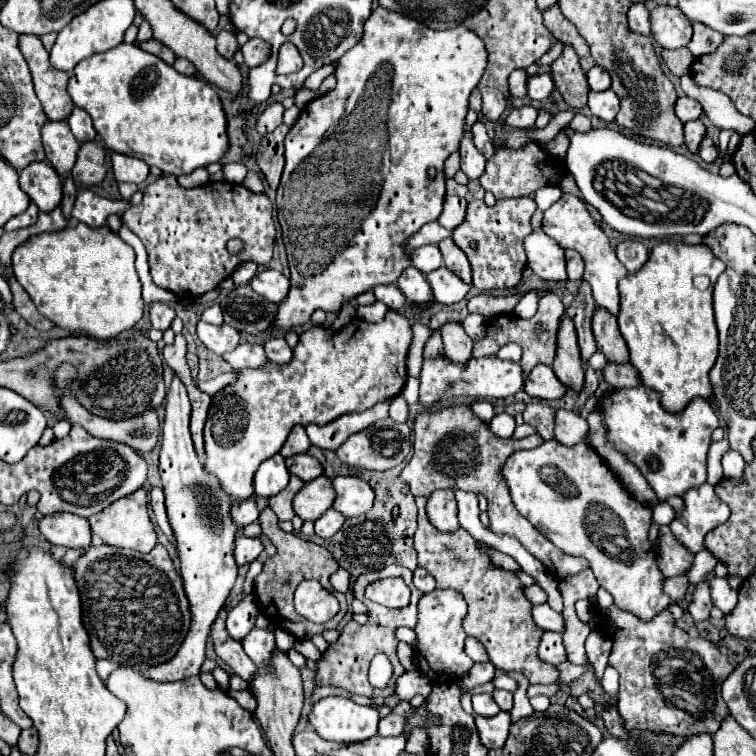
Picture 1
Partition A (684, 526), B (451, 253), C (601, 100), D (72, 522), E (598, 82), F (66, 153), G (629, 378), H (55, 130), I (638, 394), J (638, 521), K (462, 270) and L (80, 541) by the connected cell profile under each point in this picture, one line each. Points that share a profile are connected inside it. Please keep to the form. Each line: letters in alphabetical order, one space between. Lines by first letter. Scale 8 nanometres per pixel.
A
B K
C
D L
E
F H
G
I
J

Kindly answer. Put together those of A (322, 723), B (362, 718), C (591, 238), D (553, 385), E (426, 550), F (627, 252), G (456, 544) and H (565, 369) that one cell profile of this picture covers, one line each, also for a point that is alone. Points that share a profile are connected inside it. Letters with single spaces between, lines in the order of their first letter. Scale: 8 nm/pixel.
A B
C
D
E G
F
H

